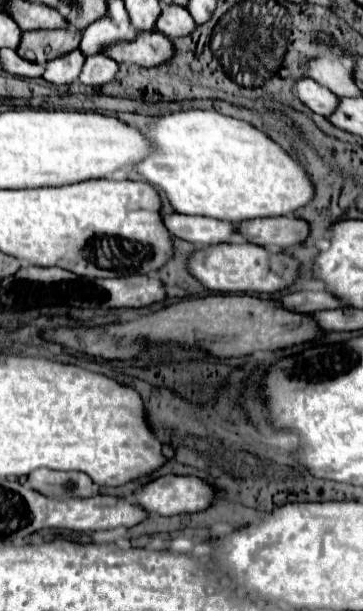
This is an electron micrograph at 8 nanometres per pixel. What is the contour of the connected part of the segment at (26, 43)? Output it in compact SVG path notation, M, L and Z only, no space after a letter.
M52 29L52 31L26 31L22 35L22 45L18 47L18 55L26 61L34 61L44 65L56 57L62 57L74 49L78 49L80 35L76 29Z

